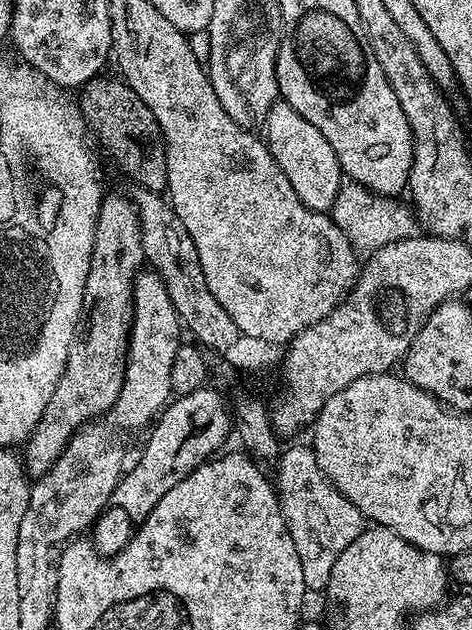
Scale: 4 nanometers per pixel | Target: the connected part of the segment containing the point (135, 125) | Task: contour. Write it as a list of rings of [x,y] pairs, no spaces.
[[[99,76],[81,87],[80,105],[82,107],[82,118],[86,121],[87,131],[98,137],[98,142],[110,153],[110,158],[131,178],[134,186],[143,186],[145,190],[156,190],[159,192],[166,189],[166,141],[162,139],[160,124],[156,124],[156,116],[152,116],[148,104],[132,92],[132,88],[121,77],[106,78]]]

